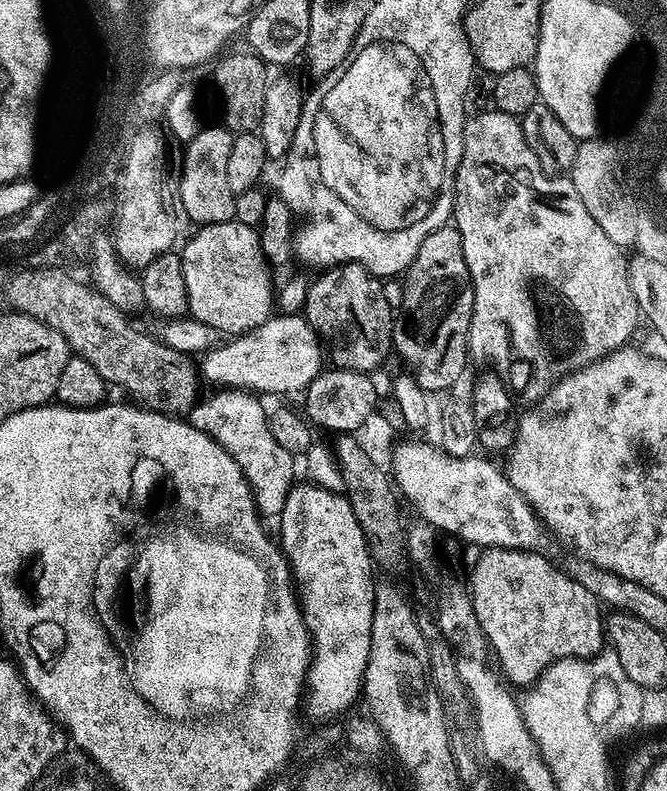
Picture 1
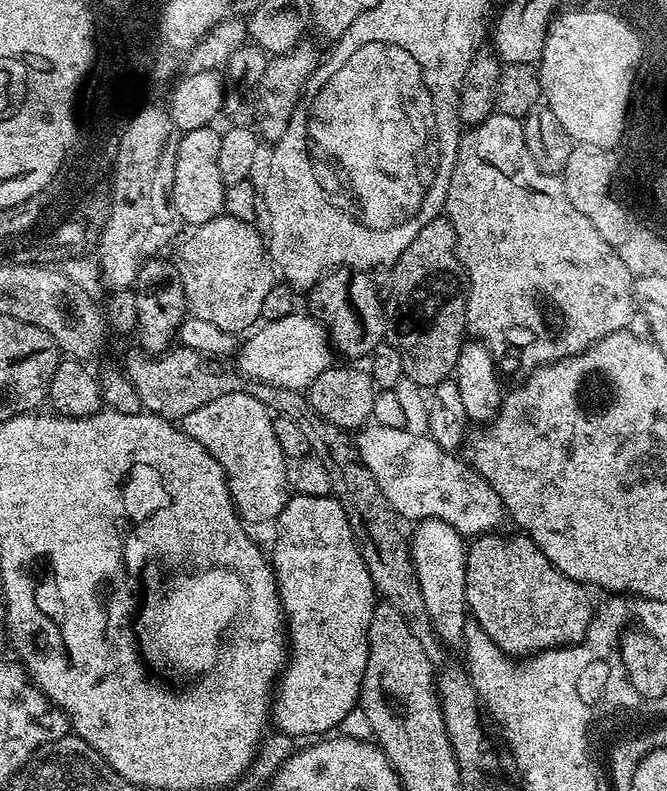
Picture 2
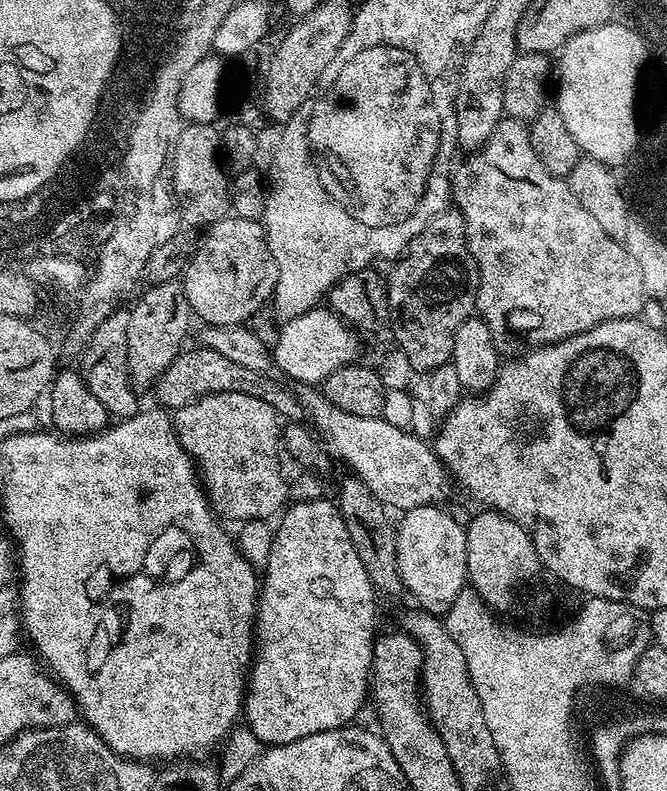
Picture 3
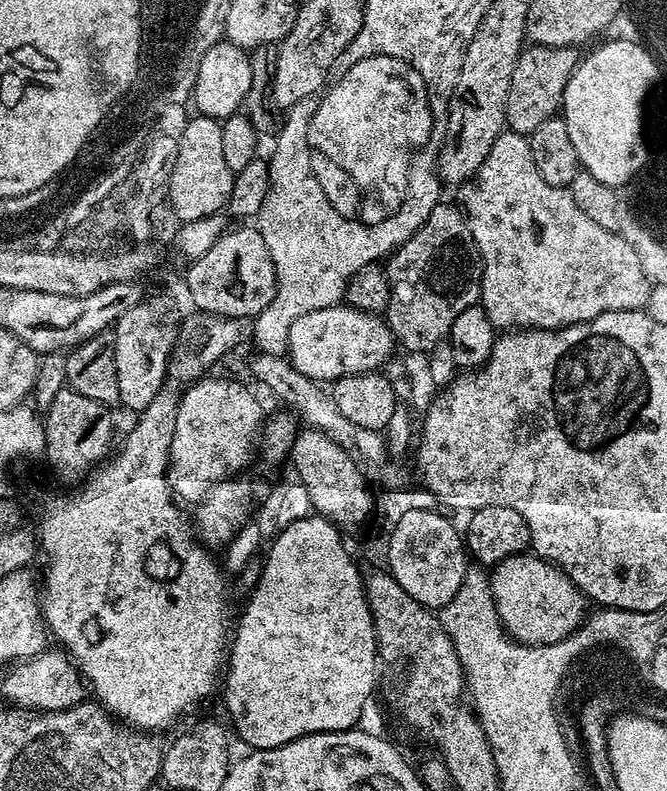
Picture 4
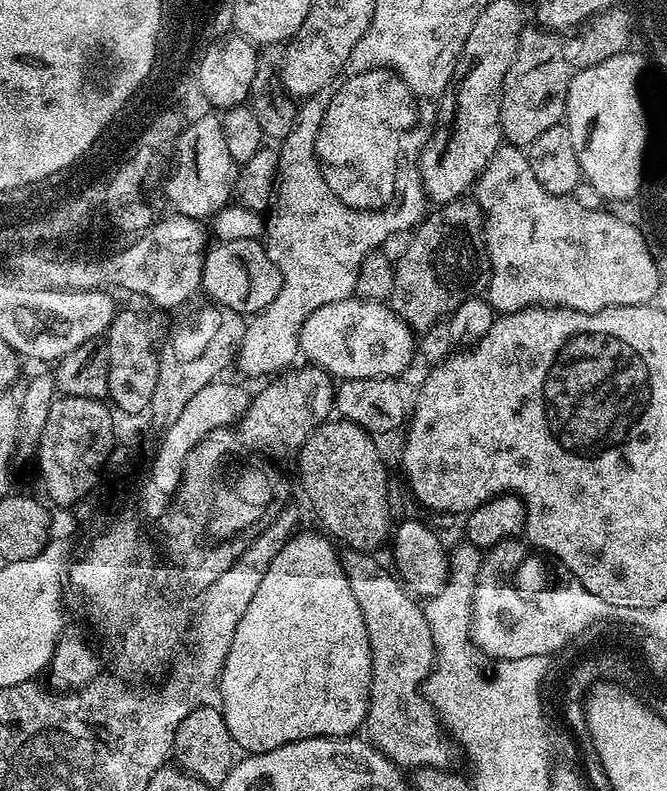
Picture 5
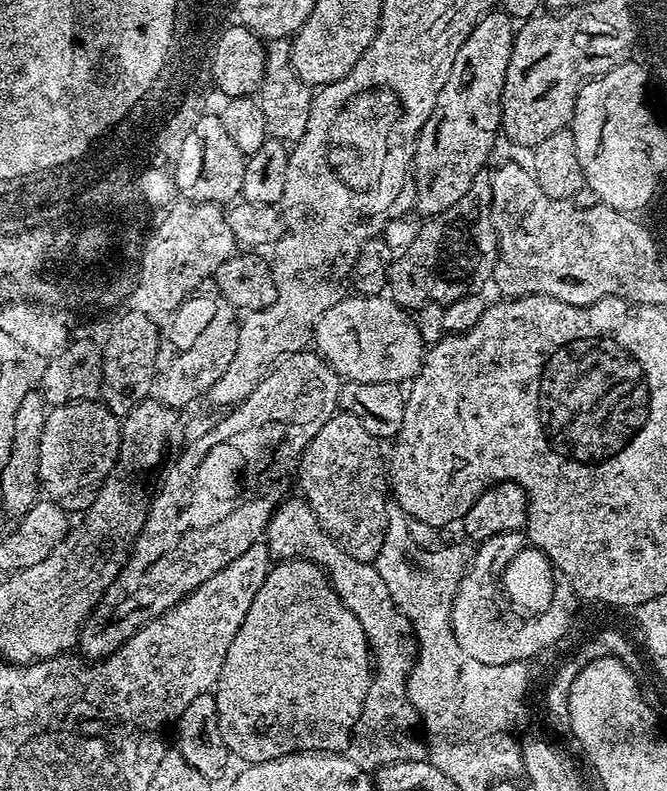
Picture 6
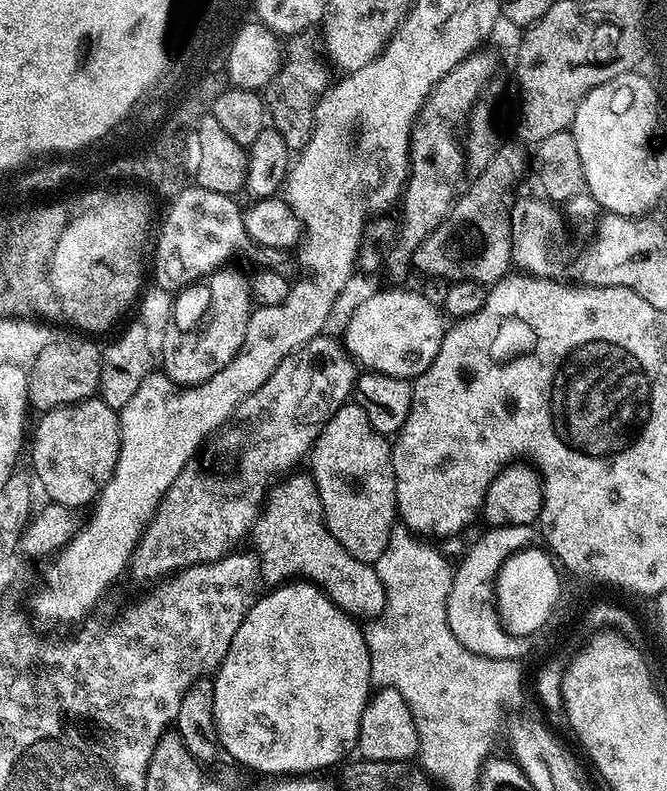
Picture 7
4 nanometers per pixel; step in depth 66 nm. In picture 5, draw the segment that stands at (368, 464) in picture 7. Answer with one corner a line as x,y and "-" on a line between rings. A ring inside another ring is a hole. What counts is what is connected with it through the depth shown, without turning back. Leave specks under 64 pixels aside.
332,418
315,428
300,447
300,480
304,483
304,492
320,519
319,527
333,541
339,542
345,549
354,552
375,553
390,536
390,526
393,509
388,503
390,485
388,485
388,468
380,457
380,448
375,444
373,434
360,424
343,418

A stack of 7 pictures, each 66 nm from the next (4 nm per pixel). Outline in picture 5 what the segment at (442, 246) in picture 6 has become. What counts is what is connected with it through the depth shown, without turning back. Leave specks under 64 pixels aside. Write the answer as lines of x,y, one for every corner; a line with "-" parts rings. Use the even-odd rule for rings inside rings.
461,198
458,200
452,200
448,204
439,205
435,210
429,211
425,215
422,224
423,226
417,227
415,231
411,233
408,245
404,248
404,253
400,256
400,261
395,261
394,267
396,269
396,277
394,278
394,290
390,297
390,307
392,311
404,319
408,324
408,327
412,329
413,333
423,334
428,328
434,326
436,323
443,321
452,315
452,312
458,309
467,299
475,297
478,290
476,287
481,287
482,280
479,280
475,276
476,272
476,256
480,259
480,268
484,271
484,274
491,273
492,267
488,258
488,246
484,241
484,217
478,214
475,199
-
441,224
442,227
452,227
452,232
456,235
456,248
457,252
453,254
448,249
448,244
440,236
428,236
428,232
424,227
436,228
-
452,271
460,272
460,276
464,281
461,284
447,284
446,281
451,278

